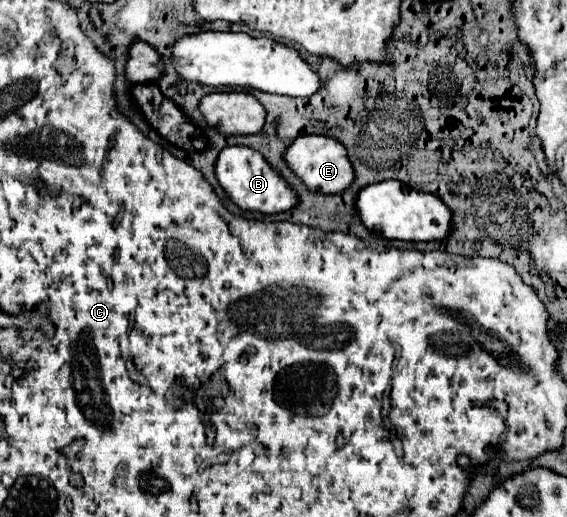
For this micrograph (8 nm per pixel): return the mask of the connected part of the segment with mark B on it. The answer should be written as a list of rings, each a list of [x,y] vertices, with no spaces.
[[[231,146],[223,148],[217,166],[215,166],[217,180],[227,190],[231,200],[241,210],[255,210],[263,214],[275,214],[275,212],[287,212],[299,204],[297,192],[285,182],[285,178],[263,158],[261,152],[251,150],[247,146]]]

